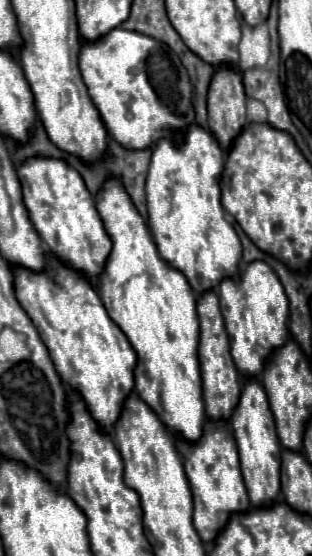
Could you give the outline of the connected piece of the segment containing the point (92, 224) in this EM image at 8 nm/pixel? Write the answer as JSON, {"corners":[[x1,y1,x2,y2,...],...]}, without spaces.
{"corners":[[33,156,25,158,17,166,17,178,21,182,23,204,29,212,29,220,39,232,43,244,49,246,55,258,73,270,83,272,91,284,97,286,97,278,103,272,105,260,111,252,111,238,103,228,103,222,95,210,93,196,85,188,81,174,65,160]]}

